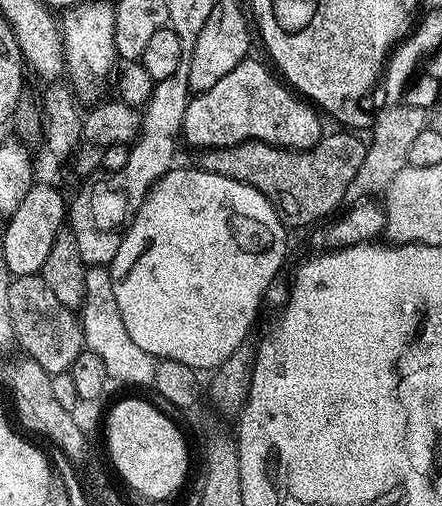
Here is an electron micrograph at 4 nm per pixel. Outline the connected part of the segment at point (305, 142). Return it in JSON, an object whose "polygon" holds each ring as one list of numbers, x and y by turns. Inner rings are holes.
{"polygon":[[246,57,231,69,231,73,211,85,211,89,196,92,190,98,181,122,184,139,195,143,199,149,229,147,248,139,259,139,276,147,290,147,293,151,314,147,323,134,318,108,253,58]]}

